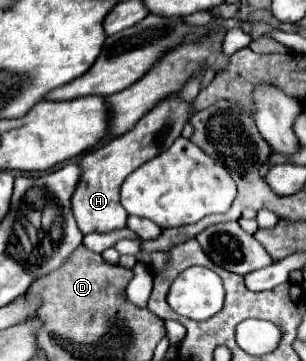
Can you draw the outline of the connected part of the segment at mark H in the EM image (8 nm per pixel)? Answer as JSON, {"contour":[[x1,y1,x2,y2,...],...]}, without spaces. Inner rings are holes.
{"contour":[[176,96,162,100,154,110,150,110,130,132,116,136,106,142,106,146,98,146,90,150,78,164,82,166,82,178,72,196,72,212,78,222,82,234,90,232,108,232,126,226,126,210,120,204,120,186,134,168,142,166,150,158,168,150,174,140,180,136,184,124,190,120,192,104,180,102]]}

